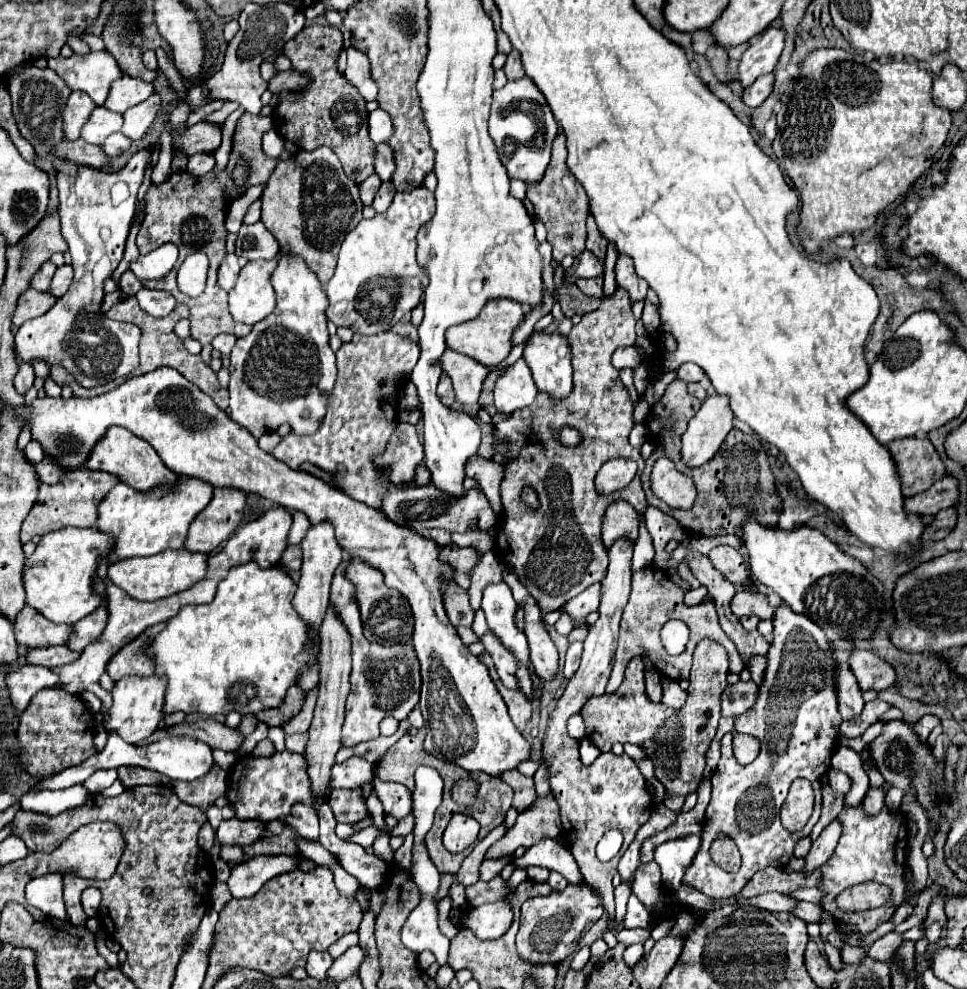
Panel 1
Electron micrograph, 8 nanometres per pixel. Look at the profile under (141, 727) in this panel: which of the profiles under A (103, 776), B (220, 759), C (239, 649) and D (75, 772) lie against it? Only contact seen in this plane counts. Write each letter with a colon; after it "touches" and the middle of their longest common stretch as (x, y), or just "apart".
A: apart
B: apart
C: touches (165, 688)
D: touches (122, 737)

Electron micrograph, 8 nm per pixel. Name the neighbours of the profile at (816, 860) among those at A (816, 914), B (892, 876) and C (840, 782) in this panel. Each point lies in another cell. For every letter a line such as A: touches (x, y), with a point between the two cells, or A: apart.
A: apart
B: touches (836, 844)
C: apart

